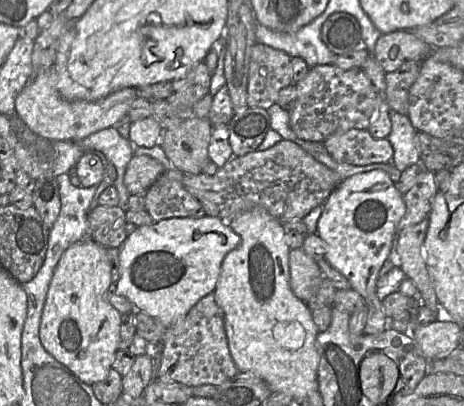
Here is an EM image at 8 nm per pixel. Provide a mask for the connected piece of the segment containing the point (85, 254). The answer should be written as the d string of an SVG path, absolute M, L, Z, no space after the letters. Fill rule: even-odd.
M91 238L82 239L58 261L41 316L39 337L45 350L88 385L106 379L120 342L122 314L107 298L111 283L107 248Z

